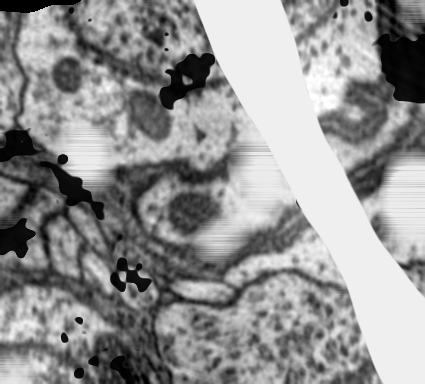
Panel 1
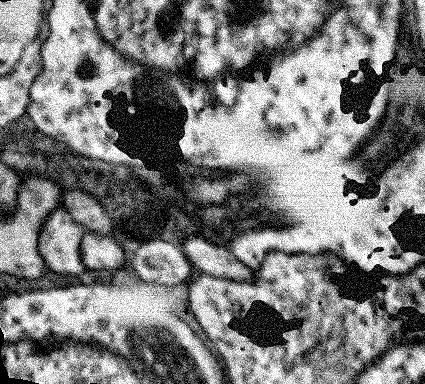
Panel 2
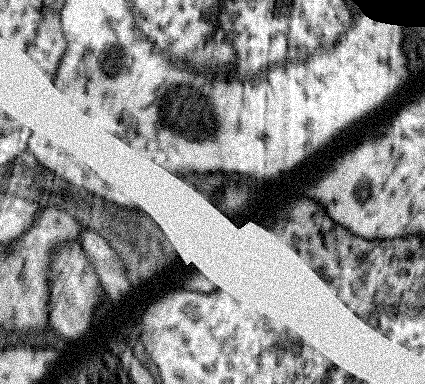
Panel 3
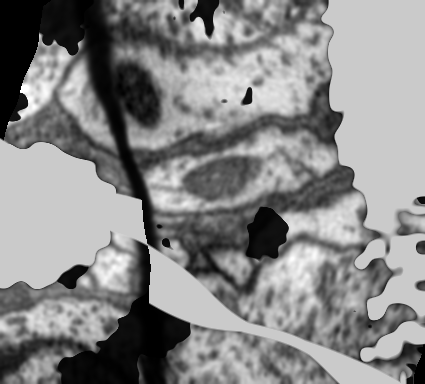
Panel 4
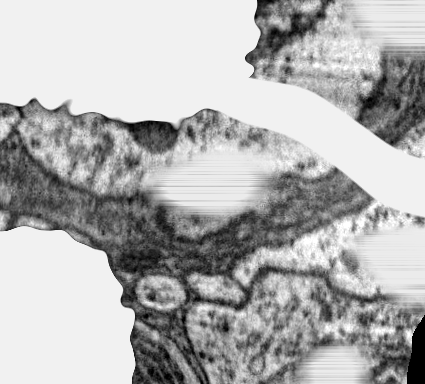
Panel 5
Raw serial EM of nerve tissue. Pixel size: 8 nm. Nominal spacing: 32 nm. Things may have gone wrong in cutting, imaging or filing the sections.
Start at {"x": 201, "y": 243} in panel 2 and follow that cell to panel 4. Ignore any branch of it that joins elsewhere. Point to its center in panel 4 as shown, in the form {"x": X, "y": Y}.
{"x": 235, "y": 263}

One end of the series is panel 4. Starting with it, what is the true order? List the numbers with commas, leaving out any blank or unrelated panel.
4, 1, 3, 5, 2

